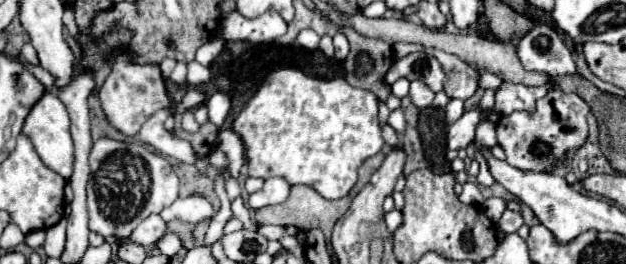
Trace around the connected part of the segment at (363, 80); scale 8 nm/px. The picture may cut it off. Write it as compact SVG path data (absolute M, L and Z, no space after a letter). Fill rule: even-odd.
M343 27L341 31L347 35L351 43L351 51L343 61L347 83L361 89L369 89L379 97L379 101L385 101L391 95L391 87L385 87L383 77L385 71L389 71L389 67L395 61L391 45L379 39L367 39L357 31L353 31L351 27ZM385 51L387 51L387 69L385 69Z

